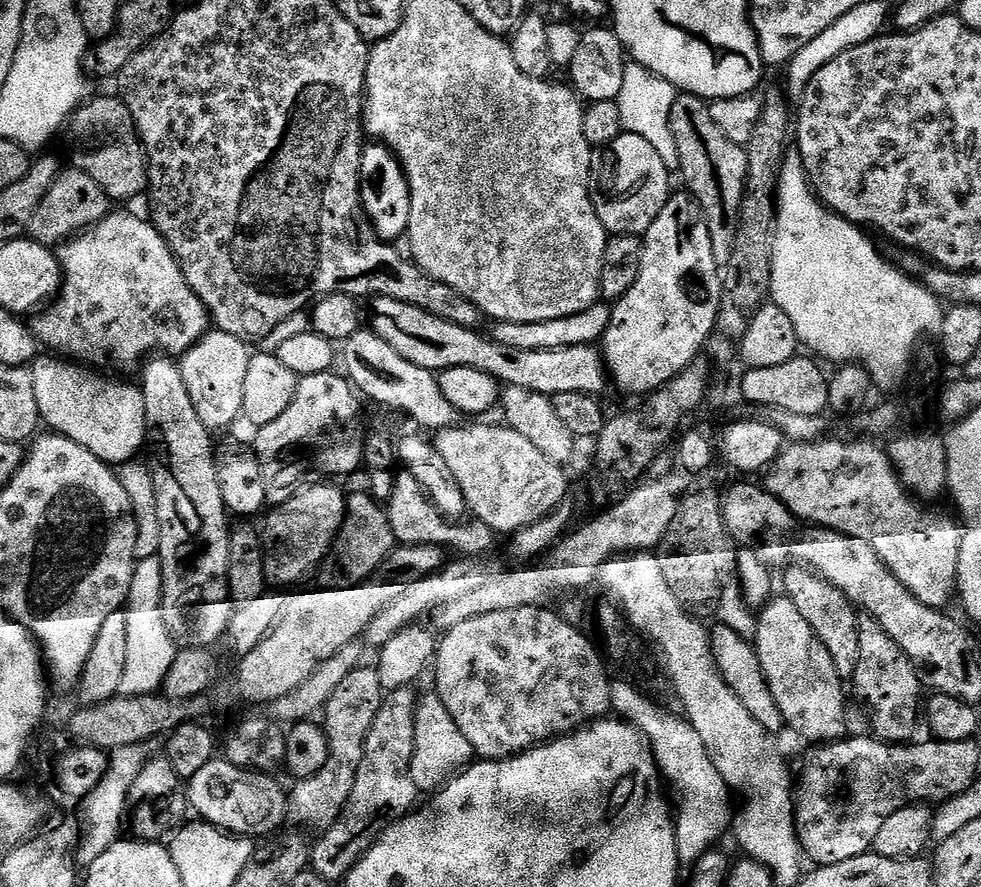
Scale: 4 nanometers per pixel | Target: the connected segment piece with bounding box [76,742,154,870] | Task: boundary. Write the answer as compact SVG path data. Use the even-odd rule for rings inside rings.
M134 742L134 746L118 746L111 749L108 757L108 769L102 778L102 782L86 798L88 804L84 808L82 823L80 826L80 844L76 848L76 862L81 869L87 870L91 864L110 846L114 846L117 840L121 839L123 830L126 828L126 817L130 812L128 799L130 790L134 786L134 781L138 774L142 774L142 766L153 759L153 745L149 742Z

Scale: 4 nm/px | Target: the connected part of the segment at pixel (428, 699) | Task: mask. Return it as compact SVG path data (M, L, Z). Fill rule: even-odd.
M428 690L416 701L416 717L414 718L414 754L408 767L408 776L416 779L424 788L436 790L449 778L473 763L474 753L470 742L466 742L466 734L458 730L458 722L450 718L446 706L442 706L442 698L435 691Z

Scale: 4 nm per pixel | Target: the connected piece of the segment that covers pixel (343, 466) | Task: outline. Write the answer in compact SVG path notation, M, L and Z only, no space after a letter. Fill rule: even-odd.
M335 371L301 376L296 382L296 393L286 410L274 422L255 429L254 451L260 460L262 478L266 486L266 501L269 505L286 503L294 492L323 481L325 478L340 478L351 472L361 471L364 462L366 431L360 425L362 397L352 386L352 381Z

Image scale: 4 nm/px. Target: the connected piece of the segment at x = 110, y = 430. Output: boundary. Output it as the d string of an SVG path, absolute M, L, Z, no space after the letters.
M56 354L37 355L31 365L34 378L34 398L38 398L38 410L41 421L49 424L53 433L69 436L74 442L86 446L98 459L105 462L128 462L141 447L145 447L148 439L146 426L146 402L135 383L123 384L120 380L111 380L99 371L79 362L65 362Z

